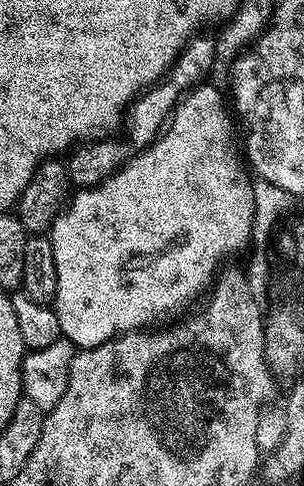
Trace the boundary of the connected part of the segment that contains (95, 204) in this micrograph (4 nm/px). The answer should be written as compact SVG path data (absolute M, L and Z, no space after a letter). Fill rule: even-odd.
M203 82L191 88L174 105L172 115L158 139L153 140L142 152L134 155L128 163L123 164L118 171L113 172L107 180L100 182L95 188L75 191L69 197L62 213L55 218L54 225L50 227L48 233L52 242L52 254L56 258L56 298L52 307L56 318L60 318L63 337L70 340L75 349L95 348L121 333L146 330L151 326L158 326L181 317L191 307L189 304L198 295L201 297L213 285L220 265L226 262L221 260L228 259L233 252L238 252L250 244L250 231L254 225L254 185L248 175L247 165L236 147L236 124L232 119L227 97L224 92L222 97L222 92L221 87L210 82Z

